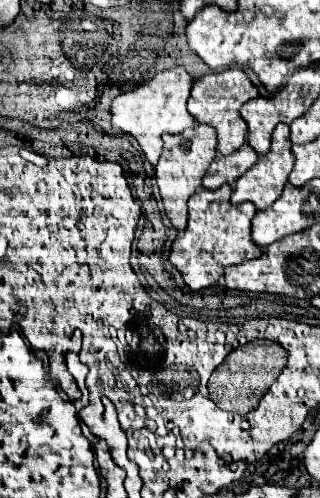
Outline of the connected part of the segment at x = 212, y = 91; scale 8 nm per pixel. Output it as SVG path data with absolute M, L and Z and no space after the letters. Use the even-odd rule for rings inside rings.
M225 69L219 73L205 73L193 79L187 109L199 123L211 125L217 131L217 151L221 155L231 155L245 143L247 137L247 123L241 119L239 109L253 97L257 97L257 89L249 83L247 75L241 69Z

